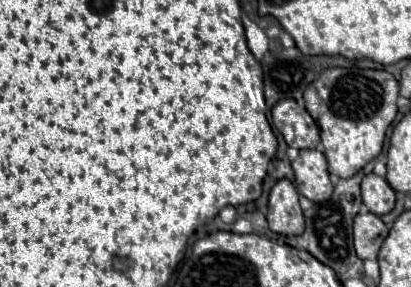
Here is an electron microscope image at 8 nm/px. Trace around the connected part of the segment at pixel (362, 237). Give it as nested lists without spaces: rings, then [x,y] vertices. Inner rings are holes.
[[[358,214],[354,218],[354,248],[358,258],[376,260],[378,250],[388,236],[388,228],[376,214]]]

